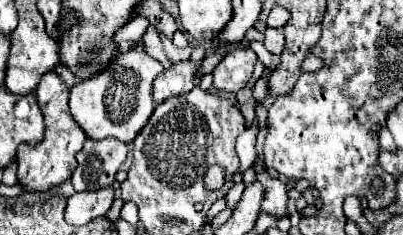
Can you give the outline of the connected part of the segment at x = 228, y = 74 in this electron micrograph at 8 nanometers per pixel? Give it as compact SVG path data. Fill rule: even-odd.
M235 48L233 52L225 54L213 70L215 88L227 92L239 92L245 88L251 80L255 60L257 54L251 48Z

